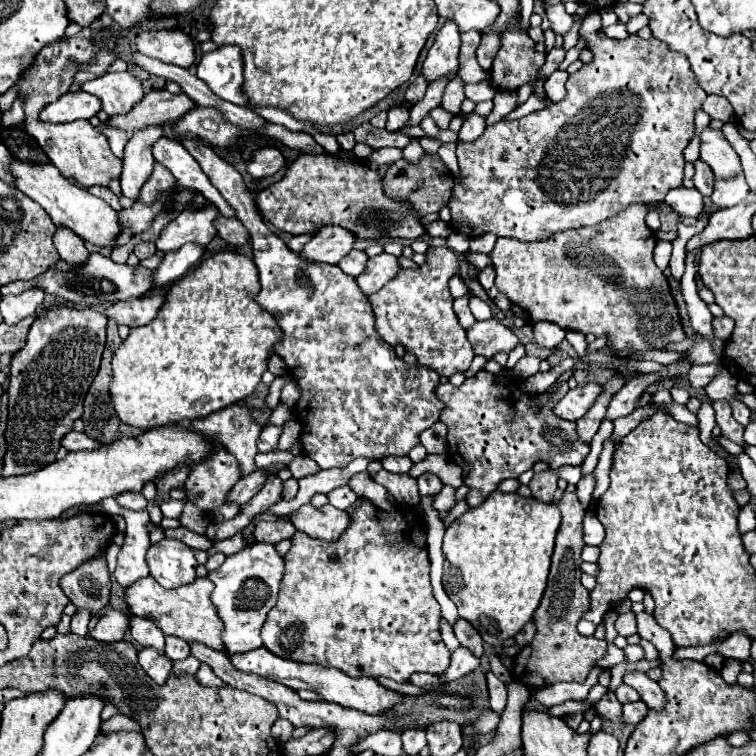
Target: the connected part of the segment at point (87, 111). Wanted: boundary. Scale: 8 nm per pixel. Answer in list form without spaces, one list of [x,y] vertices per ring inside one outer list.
[[[68,92],[64,96],[60,96],[56,102],[48,104],[42,112],[40,112],[40,120],[42,122],[74,122],[74,120],[90,120],[92,116],[96,116],[100,112],[102,104],[98,102],[98,98],[94,98],[92,94],[84,94],[84,92]]]

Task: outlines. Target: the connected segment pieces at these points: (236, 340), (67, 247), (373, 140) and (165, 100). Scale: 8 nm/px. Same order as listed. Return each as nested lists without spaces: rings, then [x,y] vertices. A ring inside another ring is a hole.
[[[230,250],[202,260],[192,272],[176,280],[156,318],[132,328],[112,358],[110,396],[118,418],[136,428],[156,428],[206,418],[250,396],[268,370],[274,346],[282,342],[282,330],[274,322],[274,316],[256,302],[258,292],[258,270],[252,258]]]
[[[66,226],[56,228],[54,246],[56,246],[60,258],[64,258],[66,262],[70,262],[74,266],[80,266],[86,260],[88,250],[84,246],[84,240],[78,234],[74,234],[70,228],[66,228]]]
[[[368,122],[360,124],[358,128],[354,128],[354,136],[356,142],[364,142],[368,146],[376,148],[384,148],[384,146],[396,146],[396,148],[404,148],[410,142],[410,136],[402,134],[402,132],[388,132],[388,130],[380,130],[370,126]]]
[[[156,90],[144,94],[144,98],[138,104],[134,104],[134,108],[128,114],[108,118],[102,124],[132,134],[146,126],[174,122],[190,108],[194,108],[194,102],[190,102],[184,92],[174,96],[168,90]]]

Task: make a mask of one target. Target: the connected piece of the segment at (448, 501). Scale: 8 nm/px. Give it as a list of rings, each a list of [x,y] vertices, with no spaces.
[[[444,486],[440,494],[434,498],[434,508],[438,512],[448,512],[456,504],[456,490],[452,486]]]

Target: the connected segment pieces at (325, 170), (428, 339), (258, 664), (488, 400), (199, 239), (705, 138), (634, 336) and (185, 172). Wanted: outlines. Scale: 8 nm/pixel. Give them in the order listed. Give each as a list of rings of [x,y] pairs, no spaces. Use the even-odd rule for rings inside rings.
[[[302,154],[286,172],[286,176],[254,194],[256,208],[262,218],[272,222],[278,230],[290,234],[306,234],[316,226],[340,224],[358,238],[418,238],[426,230],[406,204],[384,198],[380,174],[358,162],[338,162],[330,154]]]
[[[430,248],[428,262],[424,266],[420,266],[420,270],[416,270],[416,272],[410,268],[400,270],[398,276],[392,278],[384,288],[380,288],[378,292],[368,296],[368,302],[372,304],[372,310],[376,316],[376,332],[390,346],[402,344],[406,348],[406,352],[414,354],[422,366],[430,366],[434,372],[438,372],[440,376],[446,376],[446,378],[452,374],[458,374],[458,372],[464,374],[474,360],[474,350],[470,348],[466,330],[460,326],[460,322],[452,310],[454,298],[448,290],[448,280],[456,272],[458,272],[458,260],[450,248],[446,248],[446,260],[442,258],[442,248]]]
[[[264,646],[250,650],[250,652],[242,652],[242,654],[228,654],[228,660],[232,662],[232,666],[238,672],[264,676],[264,678],[280,682],[292,690],[312,690],[326,702],[338,702],[340,706],[350,706],[356,710],[364,710],[368,714],[378,714],[382,710],[390,710],[390,706],[402,702],[402,694],[380,686],[374,678],[350,678],[350,676],[342,674],[342,670],[324,668],[324,666],[306,664],[306,662],[290,662],[288,658],[270,654],[270,650],[266,650]]]
[[[480,370],[476,376],[468,378],[460,388],[454,388],[450,382],[440,384],[436,394],[444,402],[444,410],[440,414],[440,422],[448,426],[448,454],[454,458],[456,464],[461,464],[464,484],[470,486],[470,492],[466,496],[470,508],[476,508],[482,504],[490,492],[498,488],[498,484],[506,478],[518,478],[522,472],[530,470],[536,462],[546,462],[552,470],[562,464],[582,464],[588,456],[590,448],[582,446],[576,436],[576,424],[570,420],[562,420],[554,414],[554,404],[568,392],[568,382],[554,382],[548,392],[542,394],[530,394],[520,390],[520,380],[512,378],[504,384],[496,382],[496,376]],[[542,396],[548,396],[548,402],[544,402],[540,408],[536,404]]]
[[[208,206],[206,210],[196,210],[196,212],[182,212],[162,228],[160,236],[154,242],[156,250],[166,254],[166,252],[178,250],[188,242],[208,246],[210,240],[216,236],[216,230],[212,226],[212,220],[216,216],[218,216],[218,210],[214,206]]]
[[[706,128],[700,136],[700,160],[704,160],[716,178],[728,180],[742,174],[742,164],[734,148],[728,144],[720,130]]]
[[[646,204],[630,206],[630,210],[624,210],[618,218],[608,218],[596,226],[566,230],[554,234],[550,242],[540,244],[526,244],[516,238],[498,238],[490,252],[496,270],[496,286],[512,304],[530,314],[532,324],[546,320],[558,324],[562,330],[578,330],[582,334],[594,334],[596,338],[606,336],[608,346],[614,352],[626,352],[628,356],[648,350],[666,350],[670,342],[682,342],[686,332],[668,278],[652,260],[656,234],[646,226],[646,214]]]
[[[160,138],[154,144],[154,160],[160,162],[162,166],[166,166],[180,186],[194,188],[194,190],[202,192],[206,198],[210,198],[222,216],[235,217],[234,209],[222,198],[220,192],[212,186],[210,178],[202,172],[200,164],[194,162],[194,158],[188,154],[188,150],[180,142]]]

